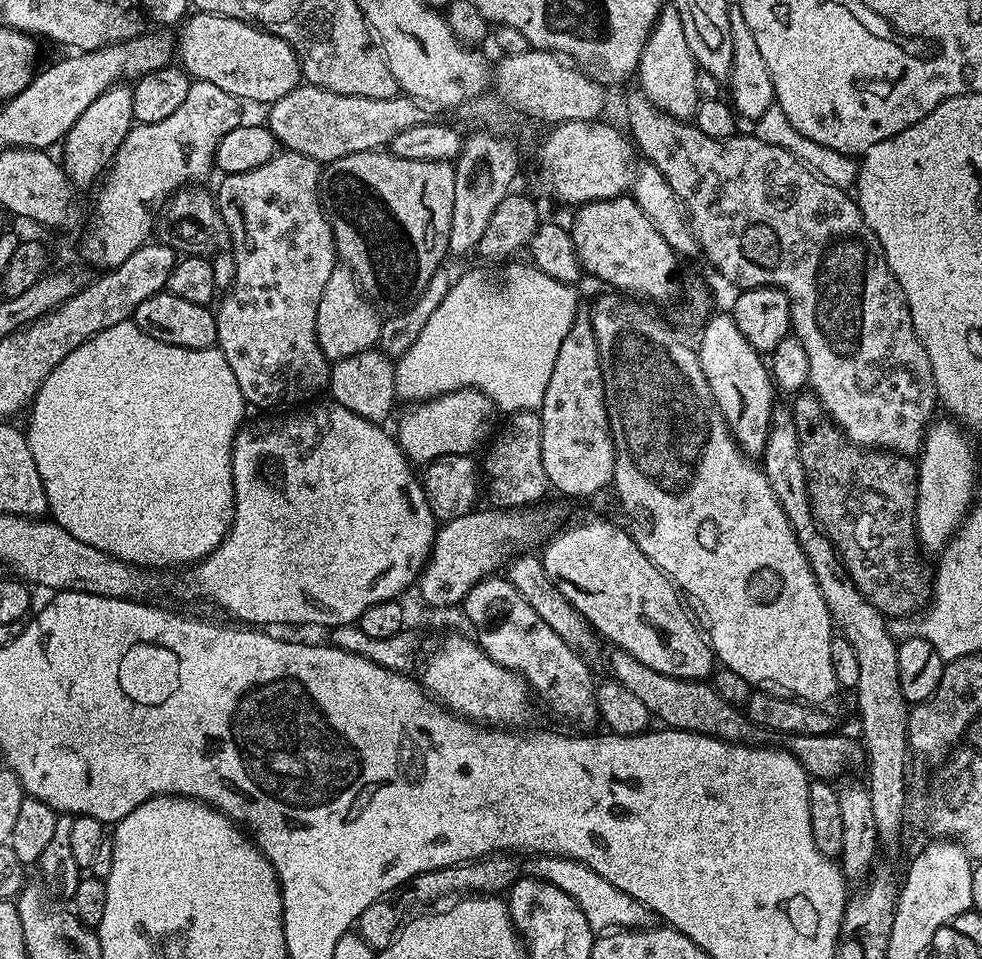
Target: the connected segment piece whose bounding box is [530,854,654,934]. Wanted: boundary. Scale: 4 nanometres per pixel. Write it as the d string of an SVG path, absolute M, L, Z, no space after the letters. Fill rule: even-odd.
M539 854L531 857L532 868L530 874L539 880L550 882L558 886L558 890L566 890L574 902L586 914L586 922L590 922L593 933L604 934L609 930L643 930L653 927L654 917L645 904L638 902L630 894L618 890L618 886L606 882L602 874L594 874L590 866L586 866L577 860L571 860L565 856L542 856Z

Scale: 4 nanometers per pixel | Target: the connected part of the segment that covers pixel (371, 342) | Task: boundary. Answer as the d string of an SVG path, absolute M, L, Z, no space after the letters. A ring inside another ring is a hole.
M338 266L332 271L326 287L322 289L322 298L318 298L316 323L318 346L328 361L350 358L350 354L358 354L379 345L382 316L376 313L376 308L377 305L360 291L349 268Z

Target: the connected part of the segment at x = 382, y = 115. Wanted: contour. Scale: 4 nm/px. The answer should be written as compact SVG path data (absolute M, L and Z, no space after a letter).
M301 83L286 98L278 98L268 109L266 127L274 134L277 145L297 152L321 165L346 154L370 152L391 145L395 136L404 130L430 120L429 109L410 96L397 94L390 98L362 98L334 94L325 88Z

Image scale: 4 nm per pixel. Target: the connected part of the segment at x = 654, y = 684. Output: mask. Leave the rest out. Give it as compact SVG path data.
M613 647L611 649L612 653L608 656L608 668L610 671L611 679L618 681L618 683L623 686L626 690L630 690L630 694L635 694L640 701L646 705L646 710L656 719L656 716L661 721L659 722L661 725L677 728L678 730L682 730L683 732L697 732L698 734L702 734L703 736L713 736L715 740L728 740L732 744L750 744L753 746L760 746L765 743L764 740L766 738L769 739L770 733L766 728L759 728L754 721L748 719L747 715L743 711L740 712L735 708L734 705L731 704L730 701L727 700L724 696L719 696L718 693L715 692L714 689L711 688L711 683L702 681L702 680L683 680L682 678L674 678L670 674L658 674L658 670L650 670L650 666L642 666L642 662L638 662L638 658L634 658L634 654L626 654L626 650L622 650L621 648Z

